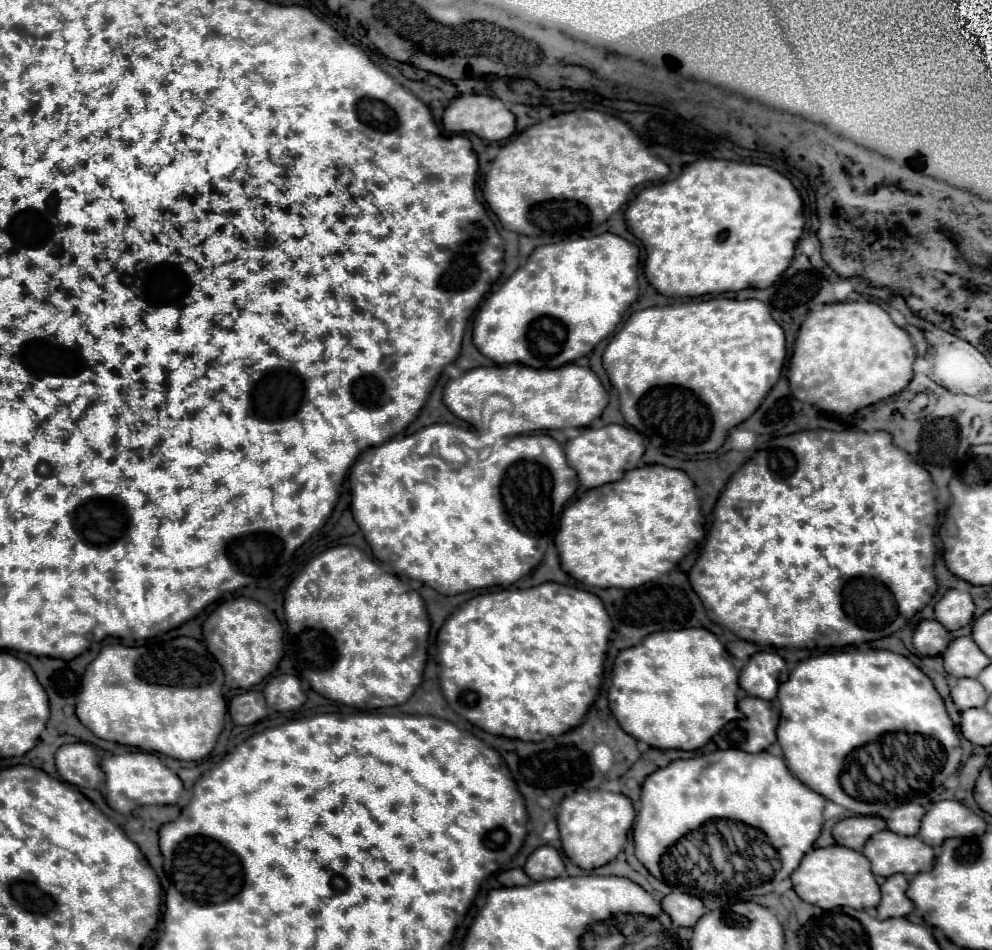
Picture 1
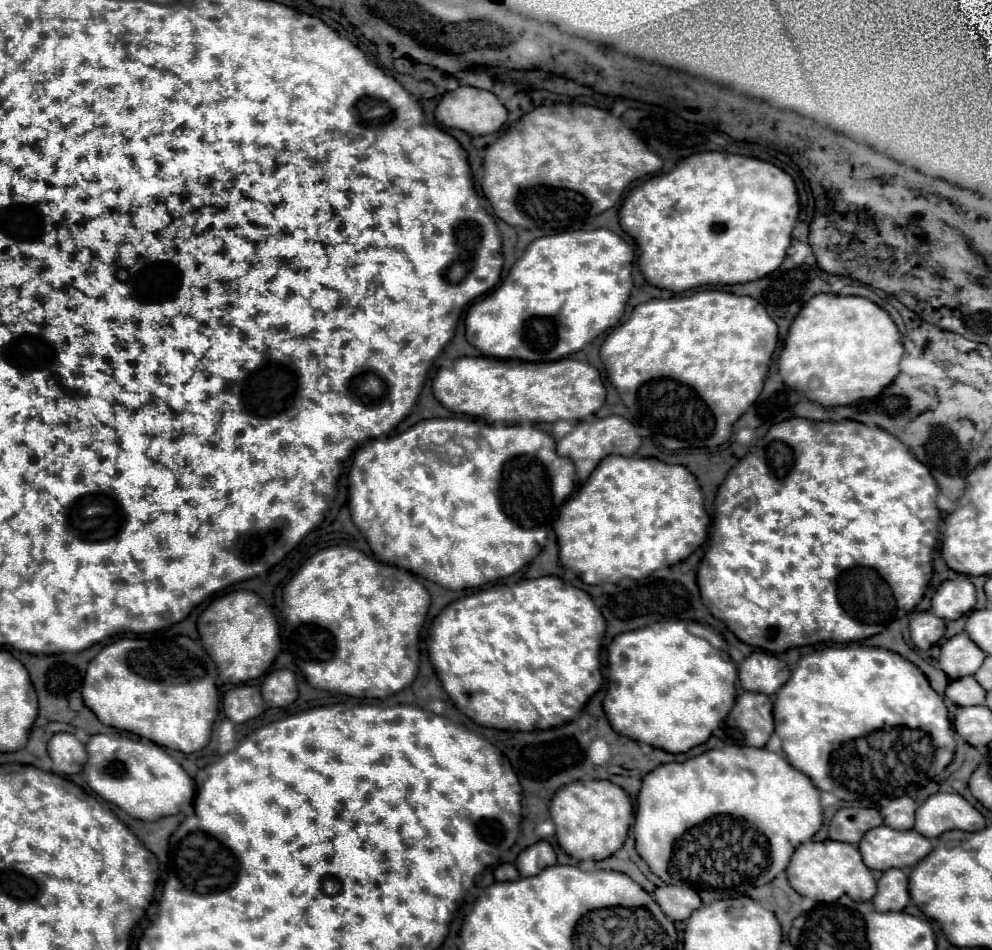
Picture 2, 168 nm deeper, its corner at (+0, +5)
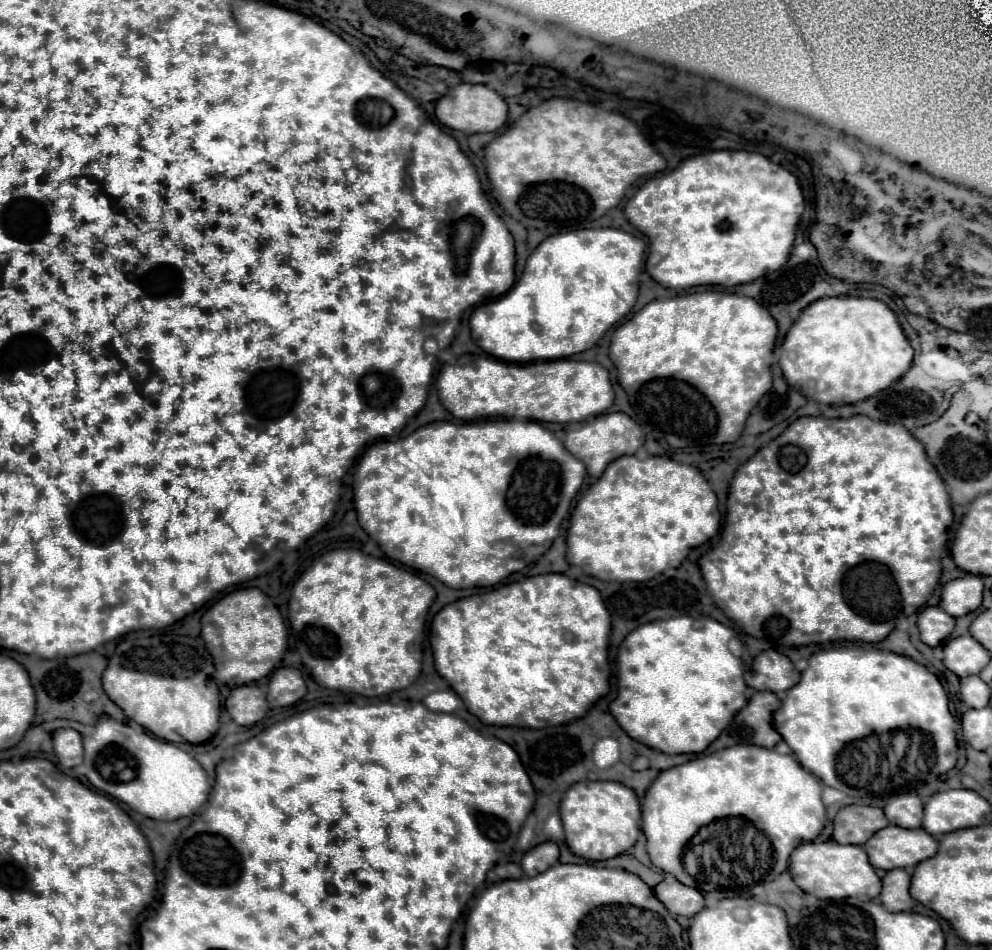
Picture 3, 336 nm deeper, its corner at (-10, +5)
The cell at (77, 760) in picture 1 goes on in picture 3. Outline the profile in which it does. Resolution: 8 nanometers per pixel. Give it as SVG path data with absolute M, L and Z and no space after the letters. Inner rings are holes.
M61 728L53 732L53 752L61 768L73 768L83 762L81 734L73 728Z

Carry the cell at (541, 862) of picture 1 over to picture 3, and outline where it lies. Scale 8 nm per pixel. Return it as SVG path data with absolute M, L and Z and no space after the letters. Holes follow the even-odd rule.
M543 842L543 844L531 848L529 852L525 852L521 866L523 866L523 872L527 876L535 876L535 874L541 874L543 870L551 868L557 862L559 862L557 844L555 842Z

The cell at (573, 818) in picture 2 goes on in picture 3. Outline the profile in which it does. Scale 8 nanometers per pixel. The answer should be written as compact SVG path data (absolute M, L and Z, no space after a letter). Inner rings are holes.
M577 782L569 788L559 808L565 840L573 854L585 860L609 860L627 852L641 832L637 794L619 782Z

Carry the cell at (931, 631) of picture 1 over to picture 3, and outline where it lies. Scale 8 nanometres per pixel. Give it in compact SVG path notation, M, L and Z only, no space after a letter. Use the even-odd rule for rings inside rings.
M927 606L919 612L917 626L921 632L921 640L927 646L939 646L955 628L955 618L943 612L939 606Z

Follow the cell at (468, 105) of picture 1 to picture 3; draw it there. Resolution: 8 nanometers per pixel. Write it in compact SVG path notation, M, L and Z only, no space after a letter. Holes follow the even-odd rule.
M457 84L445 96L441 96L435 104L435 116L441 124L453 130L461 130L465 134L477 132L493 132L501 128L507 120L507 104L505 100L491 88L483 84Z

